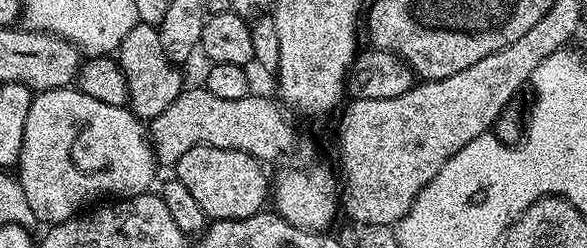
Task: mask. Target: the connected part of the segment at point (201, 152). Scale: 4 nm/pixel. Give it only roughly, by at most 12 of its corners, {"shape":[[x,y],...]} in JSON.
{"shape":[[199,145],[174,166],[212,221],[265,208],[270,177],[246,151]]}

